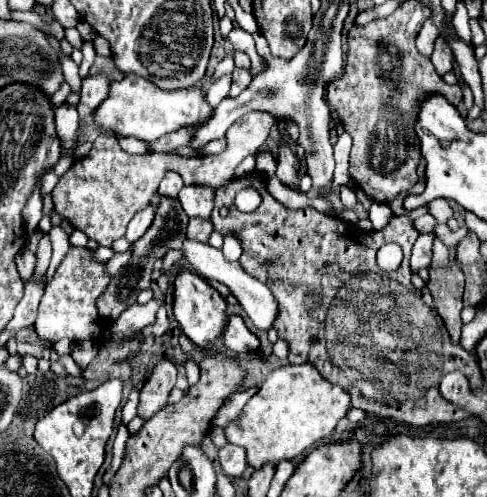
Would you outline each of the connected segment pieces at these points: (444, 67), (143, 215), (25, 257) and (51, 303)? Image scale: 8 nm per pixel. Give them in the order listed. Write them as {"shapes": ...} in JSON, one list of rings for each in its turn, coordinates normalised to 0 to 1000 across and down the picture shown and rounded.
{"shapes":[[[[901,72],[893,80],[893,109],[885,109],[885,125],[893,133],[893,141],[910,153],[914,145],[926,145],[930,141],[930,125],[934,125],[934,109],[926,97],[918,97],[914,89],[914,76]]],[[[302,414],[302,419],[294,419],[290,427],[281,427],[273,435],[273,443],[261,455],[261,471],[257,471],[257,479],[265,483],[265,491],[277,491],[302,467],[302,459],[314,447],[314,435],[318,435],[318,419],[314,414]]],[[[57,501],[45,503],[31,521],[35,543],[47,565],[57,565],[74,535],[74,515]]],[[[146,499],[121,531],[105,567],[92,571],[92,592],[80,608],[80,636],[72,644],[76,672],[105,688],[142,680],[150,692],[195,680],[211,660],[195,604],[211,592],[220,571],[224,555],[216,547],[211,527],[199,527],[199,519],[179,499]]]]}

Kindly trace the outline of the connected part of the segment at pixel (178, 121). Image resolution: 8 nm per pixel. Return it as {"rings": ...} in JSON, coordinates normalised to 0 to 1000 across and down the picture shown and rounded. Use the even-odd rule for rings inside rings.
{"rings":[[[261,149],[244,165],[228,165],[224,193],[191,225],[191,249],[211,262],[232,262],[244,274],[273,274],[298,286],[318,286],[335,270],[347,270],[372,254],[400,254],[421,245],[437,229],[437,217],[421,205],[413,177],[388,177],[380,185],[347,185],[322,177],[314,165]]]}

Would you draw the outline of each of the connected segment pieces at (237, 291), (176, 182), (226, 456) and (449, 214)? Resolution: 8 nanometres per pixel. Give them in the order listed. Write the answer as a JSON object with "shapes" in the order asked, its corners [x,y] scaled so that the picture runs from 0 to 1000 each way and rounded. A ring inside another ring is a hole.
{"shapes":[[[[380,483],[376,499],[384,507],[384,523],[396,535],[396,543],[405,543],[417,559],[441,559],[441,563],[458,567],[474,584],[474,592],[487,596],[491,612],[499,616],[499,624],[507,628],[507,636],[515,640],[515,648],[532,664],[552,664],[556,660],[556,652],[561,652],[561,644],[569,636],[569,608],[565,608],[561,592],[552,588],[552,579],[540,567],[532,567],[528,559],[511,555],[495,539],[491,527],[466,527],[458,519],[458,507],[446,503],[446,499],[437,499],[437,495],[429,495],[429,491],[413,491],[413,487],[400,487],[400,483]]],[[[347,342],[347,346],[339,350],[339,358],[331,362],[331,370],[326,370],[326,390],[331,390],[331,394],[351,394],[351,398],[359,398],[372,378],[376,378],[372,354],[368,354],[363,346],[351,346],[351,342]]],[[[466,893],[450,905],[450,930],[466,958],[495,958],[495,950],[507,938],[507,913],[503,901],[491,901],[483,893]]],[[[910,398],[885,402],[885,406],[877,410],[877,419],[881,419],[881,431],[889,431],[901,447],[918,447],[922,439],[930,439],[930,419],[926,419],[922,406],[910,402]]]]}

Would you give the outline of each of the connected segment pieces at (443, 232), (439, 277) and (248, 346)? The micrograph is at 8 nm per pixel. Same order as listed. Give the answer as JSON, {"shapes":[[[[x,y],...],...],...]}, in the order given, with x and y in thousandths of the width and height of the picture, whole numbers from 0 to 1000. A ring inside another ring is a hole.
{"shapes":[[[[897,451],[897,459],[893,459],[897,479],[901,479],[918,499],[934,499],[934,495],[943,491],[943,483],[951,483],[951,479],[955,479],[955,471],[959,471],[959,467],[963,467],[963,463],[959,463],[959,455],[947,455],[938,467],[922,463],[922,459],[918,459],[918,451]]],[[[926,527],[918,539],[885,539],[881,535],[881,588],[889,596],[893,620],[901,636],[910,640],[918,668],[926,676],[930,692],[943,692],[947,684],[947,600],[951,600],[951,547],[938,539],[934,527]]],[[[470,636],[454,688],[462,692],[462,700],[478,704],[483,712],[495,708],[511,708],[511,704],[528,704],[532,700],[532,684],[528,676],[503,656],[495,636]]]]}

